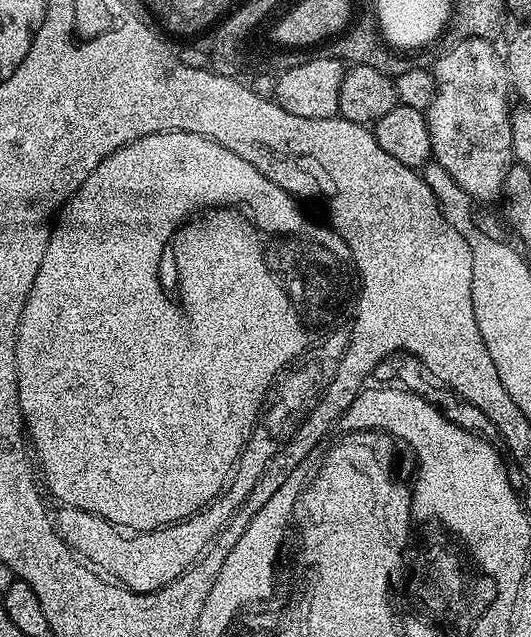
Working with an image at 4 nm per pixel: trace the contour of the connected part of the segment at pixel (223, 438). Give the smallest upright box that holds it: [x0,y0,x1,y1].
[16,130,274,532]

